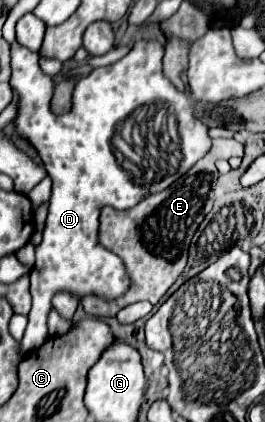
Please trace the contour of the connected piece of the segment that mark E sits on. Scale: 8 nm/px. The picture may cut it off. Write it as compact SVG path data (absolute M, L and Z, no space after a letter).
M236 140L214 142L212 154L206 154L202 160L198 160L184 176L180 176L166 190L144 198L138 206L130 210L116 210L112 206L104 206L100 210L100 232L98 232L100 244L110 252L116 252L124 260L128 274L132 276L132 288L128 290L126 296L114 302L104 302L94 296L84 298L82 306L88 316L92 318L116 316L124 306L140 300L158 304L158 300L166 294L166 290L184 272L188 264L190 242L204 216L212 210L214 204L212 178L214 174L218 174L214 162L218 158L228 158L230 154L240 156L240 150L244 152L244 146Z

